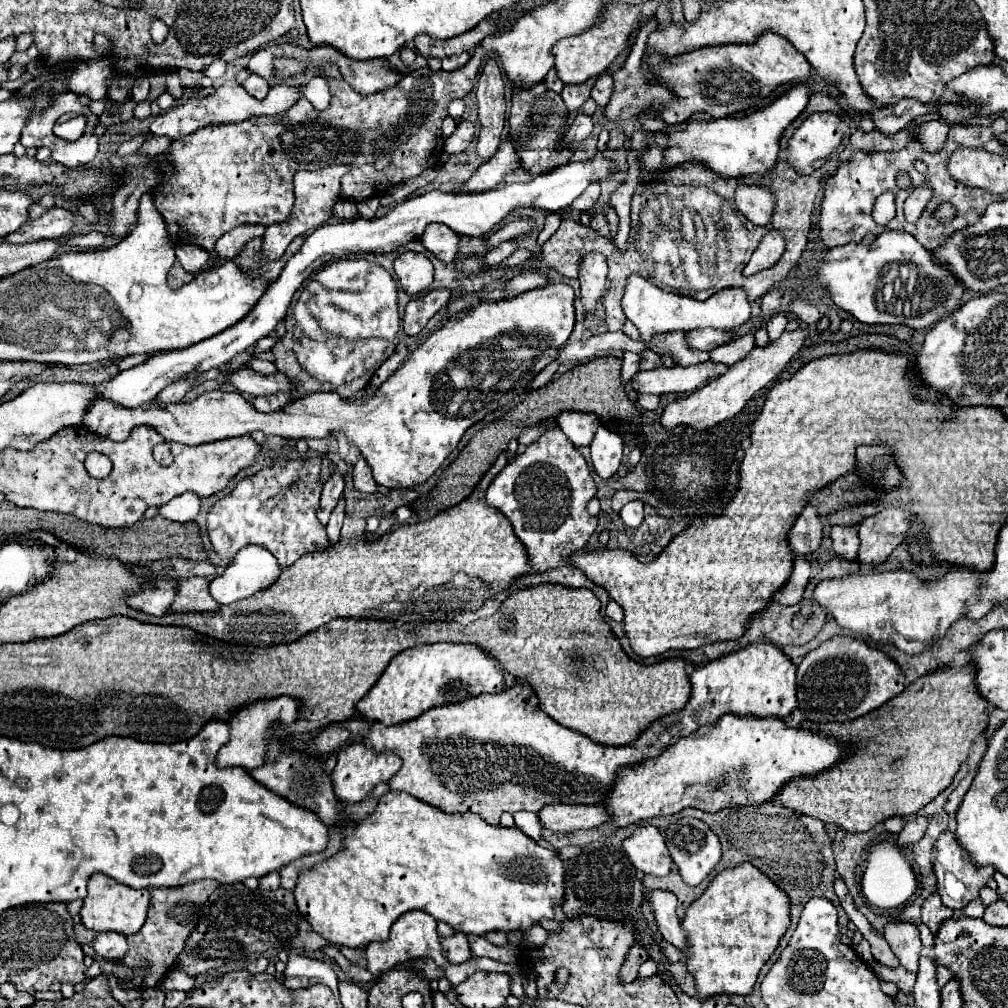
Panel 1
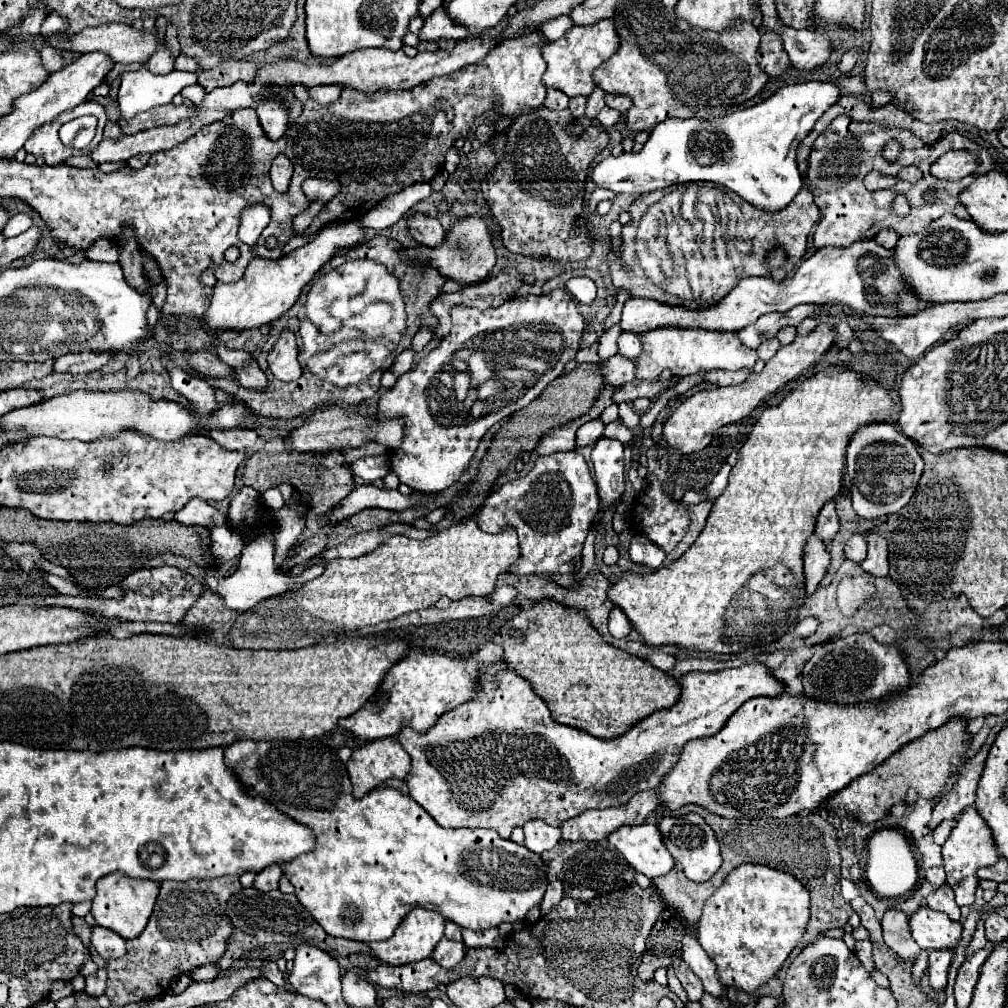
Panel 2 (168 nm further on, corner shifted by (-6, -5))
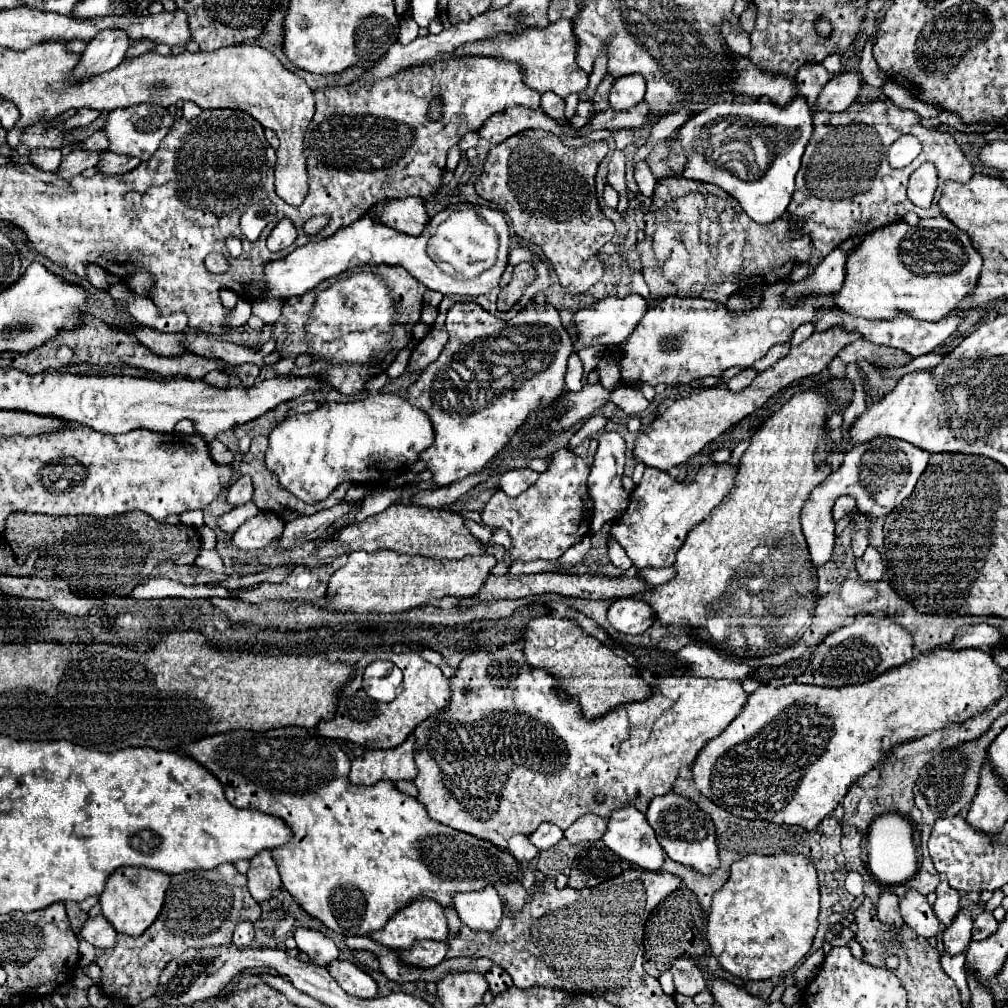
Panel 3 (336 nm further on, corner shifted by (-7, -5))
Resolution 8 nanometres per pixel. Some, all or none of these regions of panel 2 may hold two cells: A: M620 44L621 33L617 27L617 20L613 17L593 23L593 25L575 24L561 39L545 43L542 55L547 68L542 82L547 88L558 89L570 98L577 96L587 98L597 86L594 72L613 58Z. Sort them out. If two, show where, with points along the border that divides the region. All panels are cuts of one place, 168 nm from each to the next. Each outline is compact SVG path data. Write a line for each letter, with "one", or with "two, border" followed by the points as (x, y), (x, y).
A: one

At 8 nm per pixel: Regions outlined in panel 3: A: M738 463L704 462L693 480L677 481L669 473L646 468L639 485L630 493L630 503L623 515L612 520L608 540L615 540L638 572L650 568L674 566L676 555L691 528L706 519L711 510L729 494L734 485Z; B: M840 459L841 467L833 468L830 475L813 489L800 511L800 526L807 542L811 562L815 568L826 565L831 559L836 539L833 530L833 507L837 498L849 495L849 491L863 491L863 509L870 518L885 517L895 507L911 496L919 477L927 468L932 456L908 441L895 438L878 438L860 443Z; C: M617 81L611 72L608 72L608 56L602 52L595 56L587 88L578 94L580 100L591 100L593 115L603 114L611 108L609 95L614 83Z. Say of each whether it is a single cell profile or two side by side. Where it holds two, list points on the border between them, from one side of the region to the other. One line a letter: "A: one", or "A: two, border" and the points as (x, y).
A: one
B: one
C: two, border (607, 71), (595, 88), (591, 99)

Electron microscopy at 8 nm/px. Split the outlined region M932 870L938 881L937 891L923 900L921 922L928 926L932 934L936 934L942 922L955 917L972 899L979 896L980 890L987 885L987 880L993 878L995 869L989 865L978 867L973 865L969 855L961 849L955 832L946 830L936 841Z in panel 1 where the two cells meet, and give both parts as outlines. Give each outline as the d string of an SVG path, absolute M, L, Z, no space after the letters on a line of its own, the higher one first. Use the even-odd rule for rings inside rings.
M946 830L940 834L935 844L935 855L933 859L933 874L937 879L937 891L940 894L942 903L947 908L952 908L960 913L972 899L979 896L980 890L987 885L987 880L993 878L992 866L976 866L970 861L969 855L961 849L955 832Z
M938 891L929 895L930 896L928 896L926 900L923 900L922 903L921 922L928 926L932 934L936 934L939 930L940 924L947 921L948 918L955 917L957 912L952 908L944 906Z

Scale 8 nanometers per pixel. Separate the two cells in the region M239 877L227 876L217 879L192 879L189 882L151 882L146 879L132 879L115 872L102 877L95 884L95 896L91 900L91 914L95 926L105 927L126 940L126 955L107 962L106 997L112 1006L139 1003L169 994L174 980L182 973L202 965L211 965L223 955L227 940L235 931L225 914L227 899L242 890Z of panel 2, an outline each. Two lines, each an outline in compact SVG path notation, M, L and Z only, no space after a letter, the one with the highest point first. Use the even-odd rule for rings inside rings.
M115 872L102 877L95 884L95 896L91 900L91 914L95 926L105 927L116 932L125 940L138 937L144 931L148 918L156 904L159 895L160 884L146 879L132 879Z
M227 876L217 879L192 879L189 882L162 882L159 895L148 918L148 923L134 939L126 940L126 955L121 959L109 959L107 962L106 997L112 1006L123 1006L129 1003L139 1003L169 994L174 980L182 973L202 965L211 965L223 955L227 948L227 940L235 931L225 914L227 899L242 890L239 877Z

